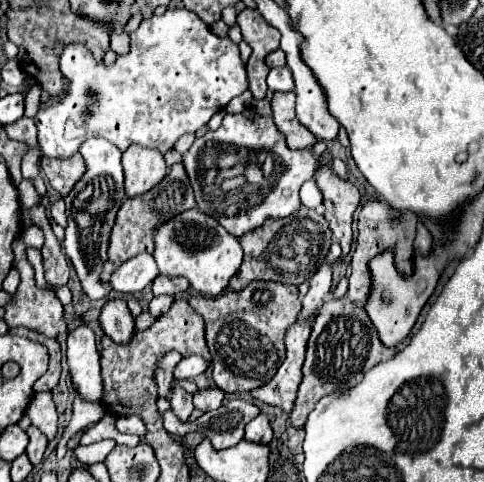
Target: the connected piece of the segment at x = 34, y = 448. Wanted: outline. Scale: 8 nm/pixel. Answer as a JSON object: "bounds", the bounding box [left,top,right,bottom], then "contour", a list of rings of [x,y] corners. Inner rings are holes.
{"bounds":[26,426,48,464],"contour":[[[30,426],[30,428],[26,430],[26,434],[28,434],[28,438],[30,438],[30,444],[28,444],[28,448],[26,448],[26,454],[28,454],[28,458],[30,458],[32,464],[40,464],[44,452],[46,452],[46,448],[48,448],[48,438],[46,438],[46,434],[40,432],[36,426]]]}

